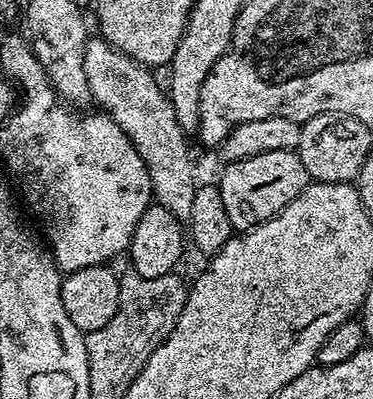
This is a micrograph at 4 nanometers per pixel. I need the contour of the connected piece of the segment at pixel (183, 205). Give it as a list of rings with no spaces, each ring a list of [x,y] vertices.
[[[99,36],[89,37],[86,44],[85,71],[92,102],[100,105],[97,107],[109,114],[122,132],[126,132],[138,156],[142,156],[142,164],[146,164],[150,174],[155,205],[166,208],[166,212],[176,218],[187,220],[194,205],[198,179],[192,171],[192,158],[188,155],[189,139],[178,124],[178,116],[174,116],[172,101],[168,99],[165,87],[156,83],[152,75],[155,73],[149,67],[141,66]]]

